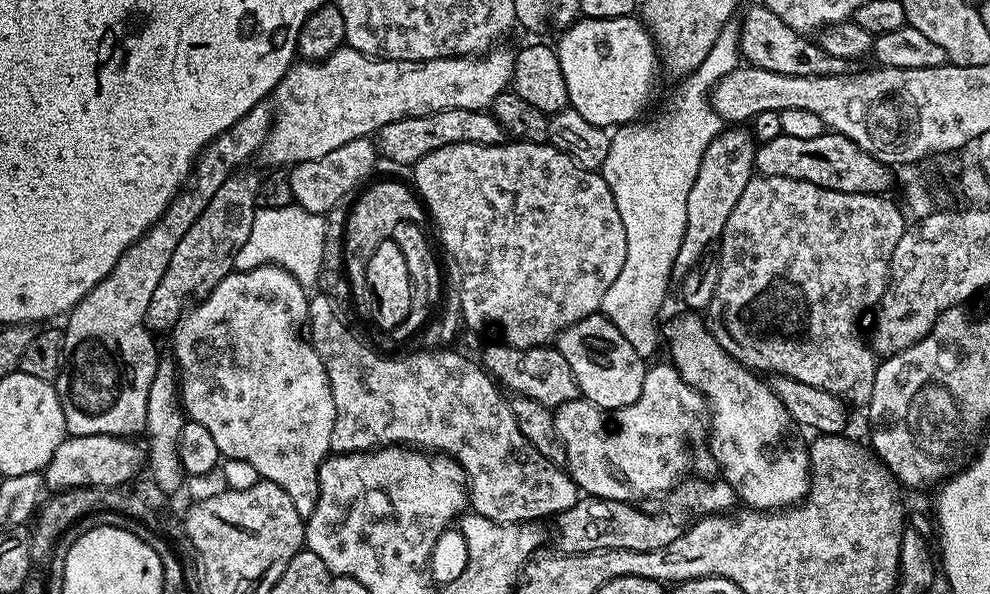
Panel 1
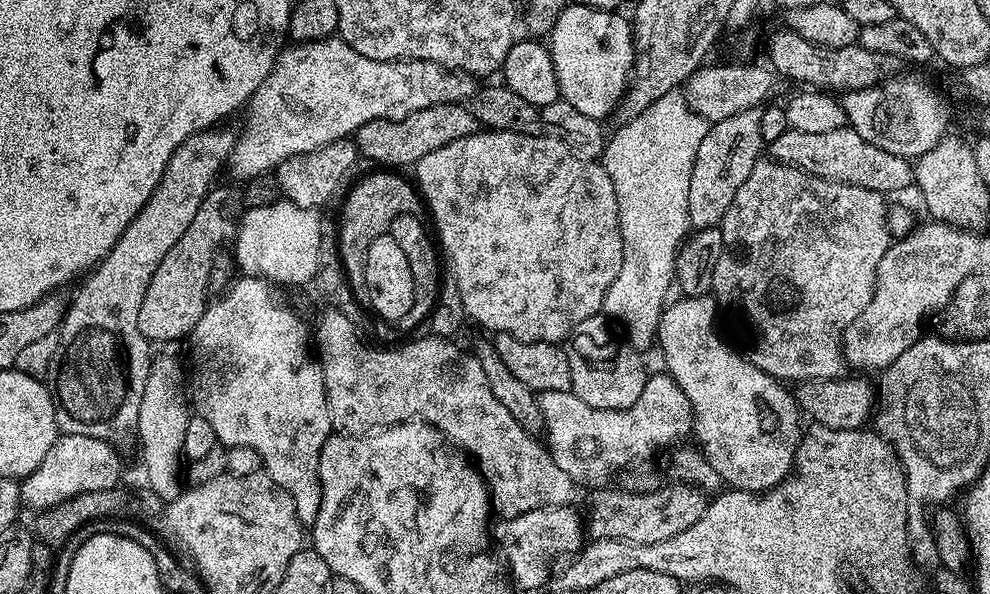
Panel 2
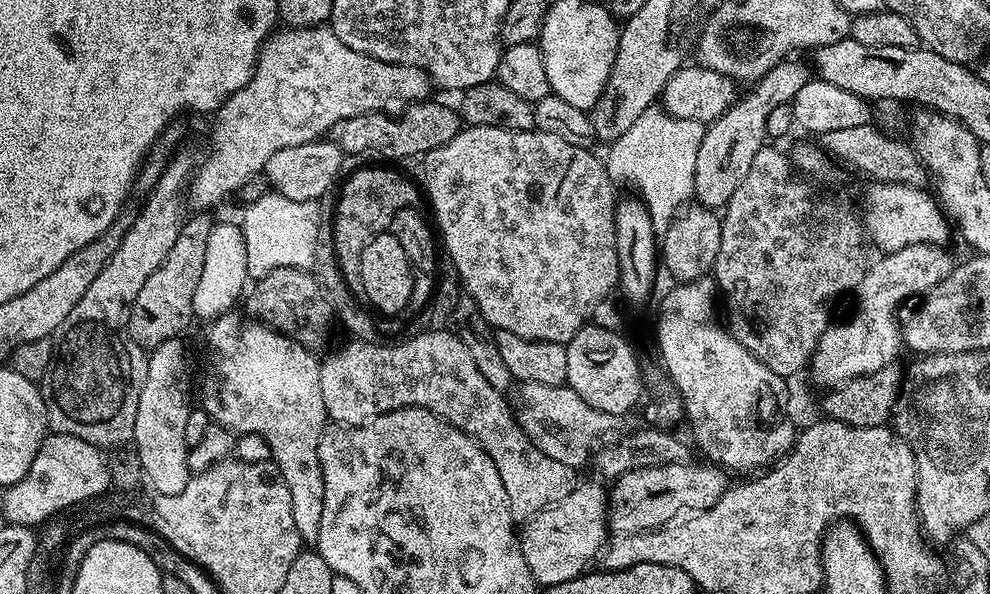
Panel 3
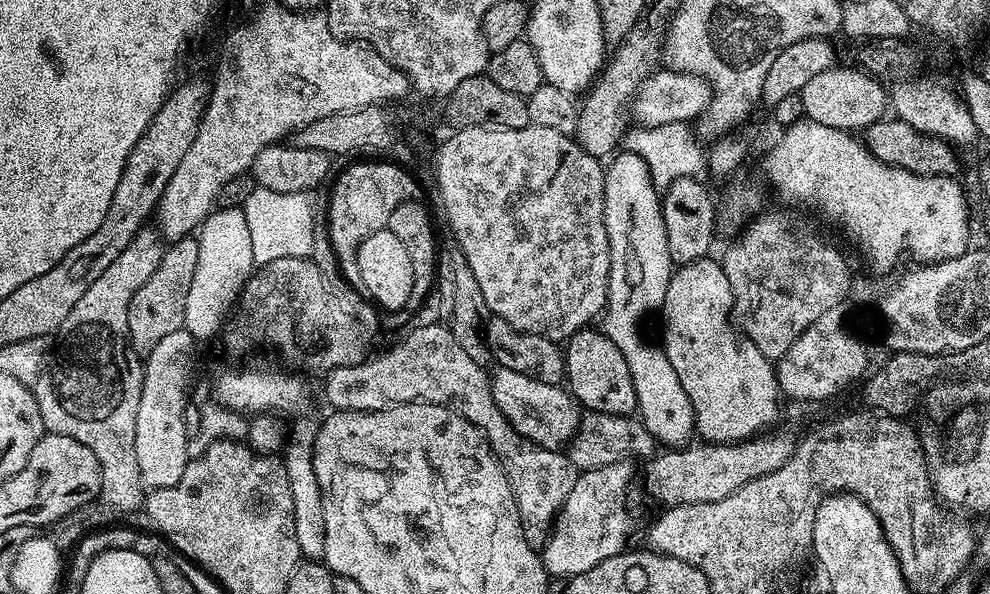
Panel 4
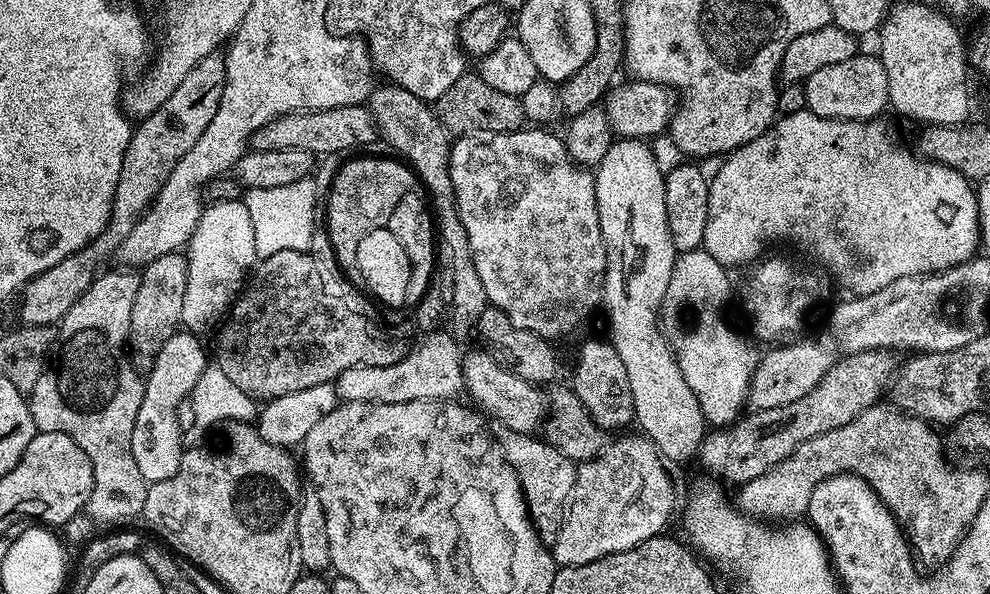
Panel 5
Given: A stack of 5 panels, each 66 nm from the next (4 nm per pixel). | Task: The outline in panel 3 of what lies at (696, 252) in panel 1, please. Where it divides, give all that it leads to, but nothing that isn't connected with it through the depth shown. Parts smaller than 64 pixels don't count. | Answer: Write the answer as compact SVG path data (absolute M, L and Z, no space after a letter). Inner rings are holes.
M796 58L779 60L773 68L747 89L736 103L724 112L717 120L704 129L702 146L698 146L698 162L694 162L694 196L705 208L723 209L730 202L734 190L746 178L750 165L754 163L754 154L766 147L769 139L766 130L766 117L774 111L774 106L791 104L792 99L806 86L810 78L807 63Z

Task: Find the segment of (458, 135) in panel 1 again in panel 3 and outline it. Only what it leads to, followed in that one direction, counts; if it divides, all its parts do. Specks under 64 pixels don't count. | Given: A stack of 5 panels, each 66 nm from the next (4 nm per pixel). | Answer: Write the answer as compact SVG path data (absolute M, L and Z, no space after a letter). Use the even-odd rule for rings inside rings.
M429 98L421 100L419 104L409 104L399 114L371 112L346 118L331 128L330 138L349 157L365 156L368 162L396 162L392 160L423 157L425 152L450 142L461 127L460 113L453 105L451 108L448 104L439 104L435 98Z

